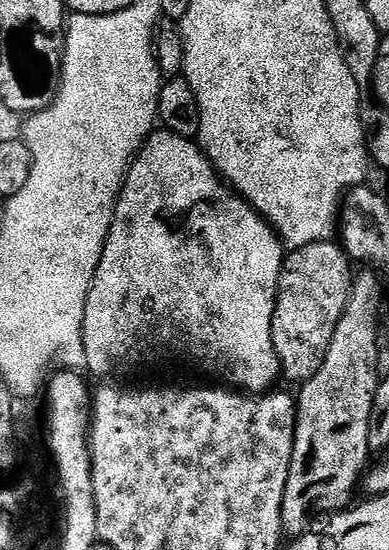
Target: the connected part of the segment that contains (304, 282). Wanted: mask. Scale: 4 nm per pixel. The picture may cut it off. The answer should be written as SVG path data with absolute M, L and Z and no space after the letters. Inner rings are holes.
M333 240L311 242L311 246L292 249L281 265L281 277L277 283L277 305L273 315L273 341L275 354L281 363L281 376L294 380L297 386L319 374L319 366L327 358L327 346L331 346L331 338L335 334L335 326L339 326L339 318L343 318L343 310L349 301L349 291L355 275L354 265L346 256L340 243Z

